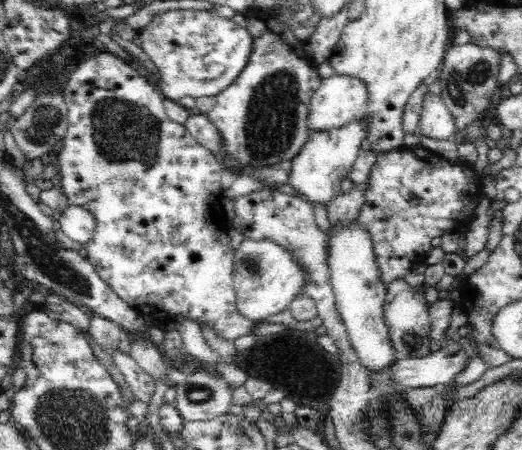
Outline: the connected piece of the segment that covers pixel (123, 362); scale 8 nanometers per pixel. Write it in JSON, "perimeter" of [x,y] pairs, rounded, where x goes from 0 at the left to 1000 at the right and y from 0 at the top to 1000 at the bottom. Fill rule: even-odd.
{"perimeter":[[[228,773],[215,787],[215,793],[222,818],[239,836],[257,884],[276,898],[285,898],[297,867],[299,842],[272,822],[253,791],[234,784]]]}

